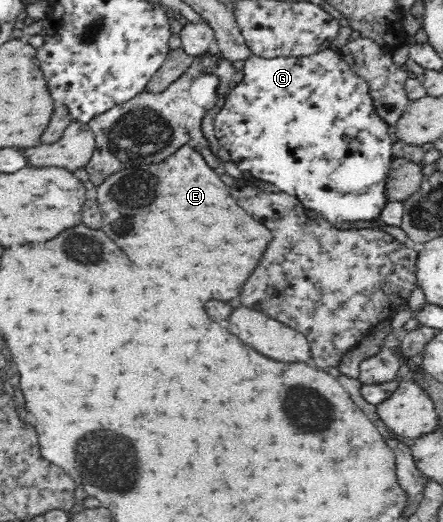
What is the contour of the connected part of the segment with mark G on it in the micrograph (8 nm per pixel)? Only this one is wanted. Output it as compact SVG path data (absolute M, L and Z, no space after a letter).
M332 49L320 50L317 54L301 57L263 58L251 55L245 60L244 68L239 74L238 83L229 92L225 103L214 119L214 132L223 149L230 153L230 160L242 172L247 170L254 178L275 184L279 190L297 196L301 204L308 210L315 210L319 216L329 222L355 222L356 220L377 220L381 211L388 203L386 199L386 180L392 161L392 142L389 137L389 127L376 112L373 99L369 93L369 85Z

